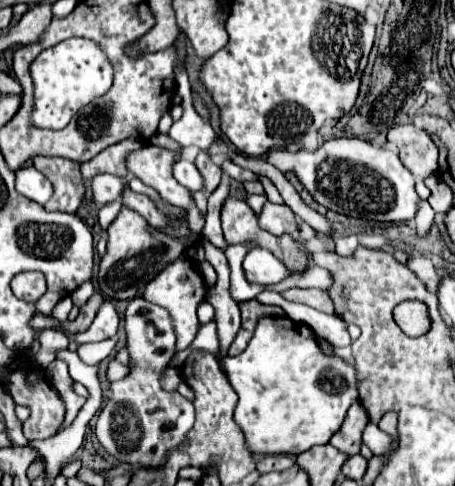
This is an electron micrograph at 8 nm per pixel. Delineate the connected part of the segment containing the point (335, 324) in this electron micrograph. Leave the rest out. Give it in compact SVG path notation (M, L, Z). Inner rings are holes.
M274 291L260 293L258 301L270 303L270 305L280 305L290 319L302 317L302 323L306 323L318 337L324 337L326 341L330 341L336 347L346 347L352 343L346 323L342 319L338 319L338 315L326 315L326 313L320 313L308 305L286 301L280 293L274 293Z

